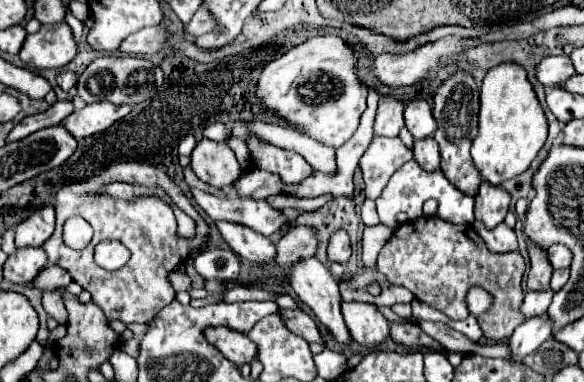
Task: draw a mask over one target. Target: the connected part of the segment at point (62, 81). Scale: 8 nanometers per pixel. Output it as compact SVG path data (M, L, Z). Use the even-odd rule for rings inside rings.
M61 72L61 74L57 76L57 84L59 84L65 92L73 90L73 88L75 88L75 82L77 82L77 74L75 74L75 72Z

